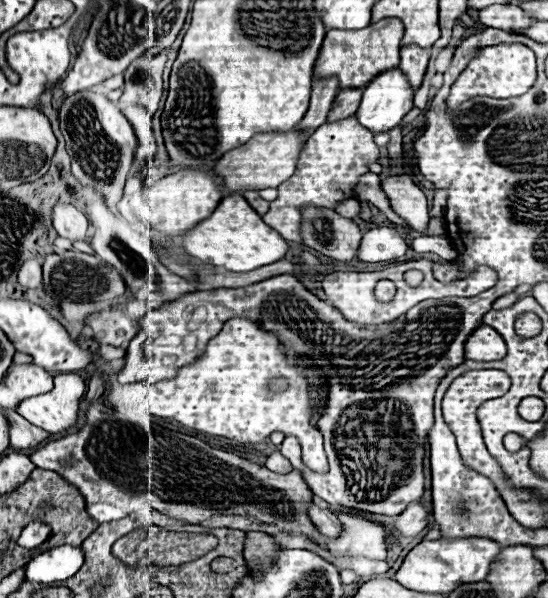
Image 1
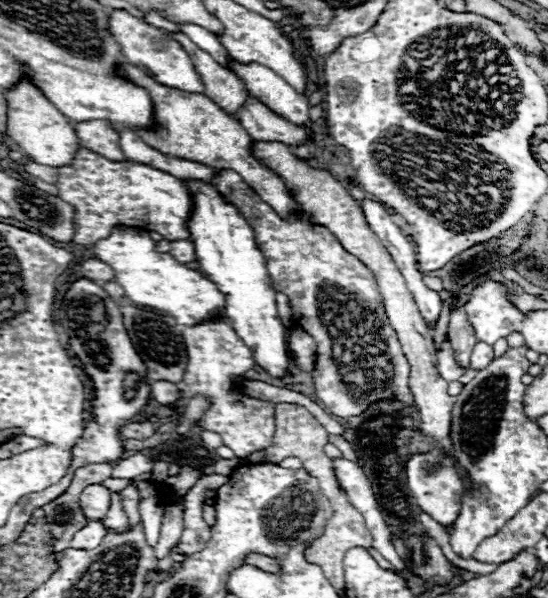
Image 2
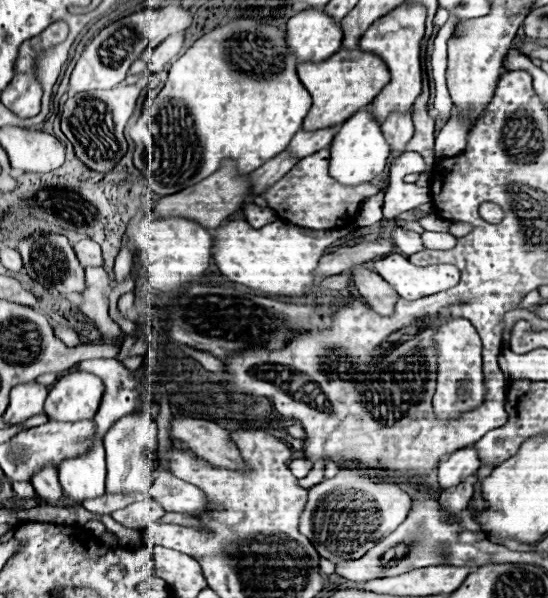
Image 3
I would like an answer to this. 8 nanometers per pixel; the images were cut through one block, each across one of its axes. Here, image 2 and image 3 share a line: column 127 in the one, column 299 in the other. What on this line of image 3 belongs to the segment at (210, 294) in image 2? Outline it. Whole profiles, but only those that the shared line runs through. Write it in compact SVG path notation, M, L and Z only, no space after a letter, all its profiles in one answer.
M228 220L214 234L214 264L228 280L274 296L304 296L314 286L312 270L328 246L348 236L348 230L306 230L282 220L252 228L246 220Z

